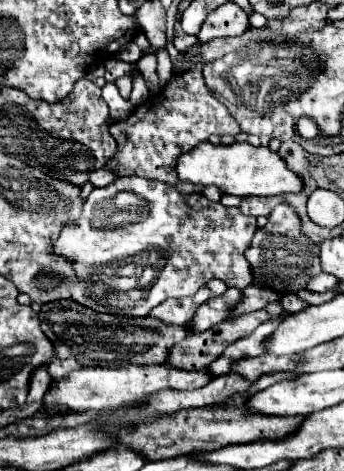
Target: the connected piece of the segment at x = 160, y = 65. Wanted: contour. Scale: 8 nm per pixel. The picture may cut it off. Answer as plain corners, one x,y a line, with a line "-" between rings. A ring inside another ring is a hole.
148,48
148,52
152,52
154,56
157,58
157,73
158,78
160,79
161,87
164,88
166,82
172,78
172,62
170,62
170,56
168,56
168,52
164,50
164,48

